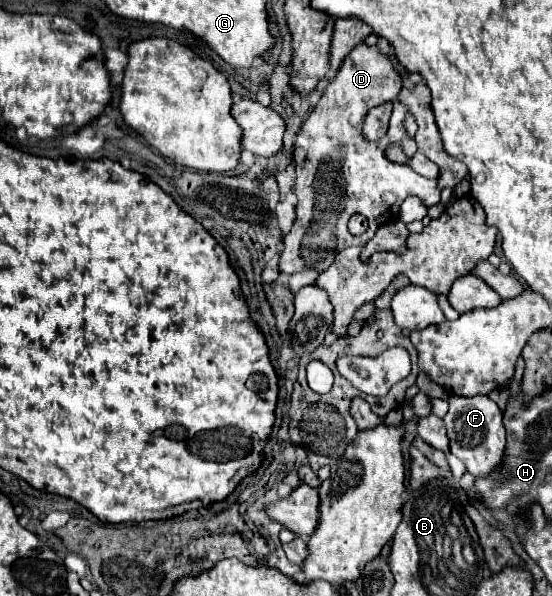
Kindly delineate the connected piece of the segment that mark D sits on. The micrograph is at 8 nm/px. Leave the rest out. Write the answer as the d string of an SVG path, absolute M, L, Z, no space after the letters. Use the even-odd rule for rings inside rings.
M358 44L344 60L336 76L328 82L320 102L312 108L310 116L302 124L296 144L296 184L294 194L298 196L296 220L292 230L284 236L284 250L280 256L280 270L284 274L302 272L314 268L316 272L326 270L336 252L348 246L364 246L376 230L398 218L402 202L414 194L424 200L426 206L440 202L438 182L416 174L408 164L394 164L384 156L384 150L392 142L400 142L408 158L416 154L416 142L408 138L404 120L408 108L396 98L402 88L402 78L390 64L390 60L380 54L376 46ZM394 100L392 124L388 134L380 140L366 140L362 134L362 122L372 106ZM326 158L342 160L340 168L322 168ZM354 214L366 214L370 226L364 234L352 236L348 232L348 220Z

